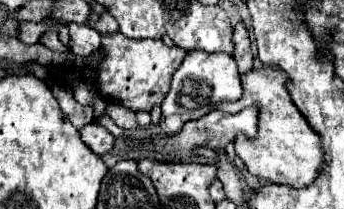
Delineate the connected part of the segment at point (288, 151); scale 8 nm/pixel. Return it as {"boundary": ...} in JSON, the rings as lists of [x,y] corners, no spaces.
{"boundary":[[[259,67],[251,69],[241,75],[241,87],[243,95],[237,101],[229,103],[217,103],[217,109],[223,113],[239,113],[245,107],[257,105],[259,107],[259,123],[257,123],[257,135],[237,135],[235,137],[235,151],[245,163],[247,171],[259,179],[265,179],[269,183],[285,183],[293,187],[303,187],[311,183],[317,177],[317,171],[321,167],[323,151],[321,151],[321,139],[317,133],[311,131],[311,127],[305,123],[305,117],[297,111],[293,101],[289,99],[289,93],[285,89],[285,73],[275,67]]]}

